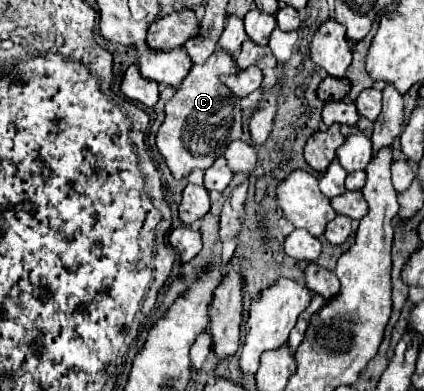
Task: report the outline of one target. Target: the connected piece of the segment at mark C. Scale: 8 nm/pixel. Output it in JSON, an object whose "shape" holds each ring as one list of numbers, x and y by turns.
{"shape":[[216,50,204,64,194,64,190,74,178,86,172,100,166,104,166,118,156,134,156,146,166,160,174,180,186,178,192,170,208,170,218,156,224,154,226,146,242,136,242,108,240,98,220,82,220,76,236,74,234,58]]}

